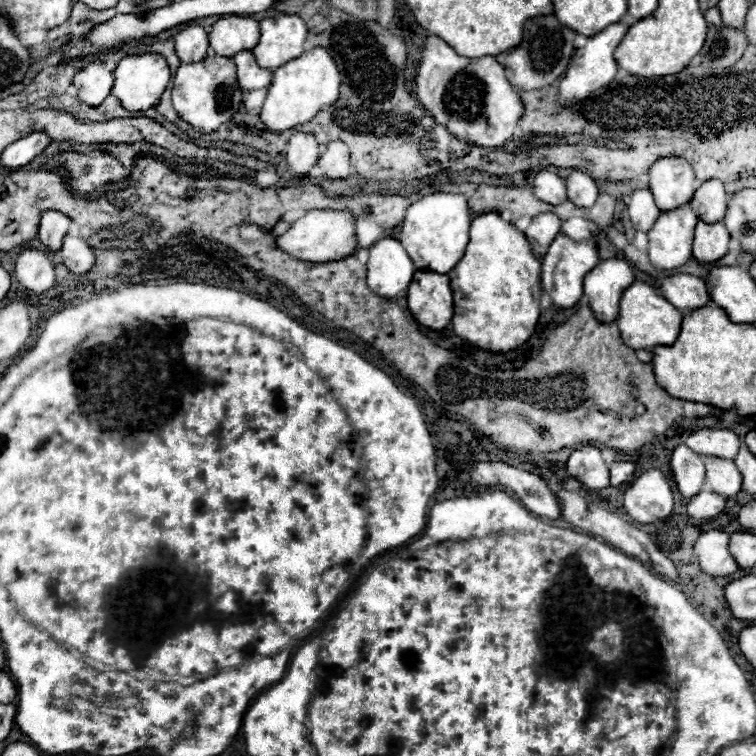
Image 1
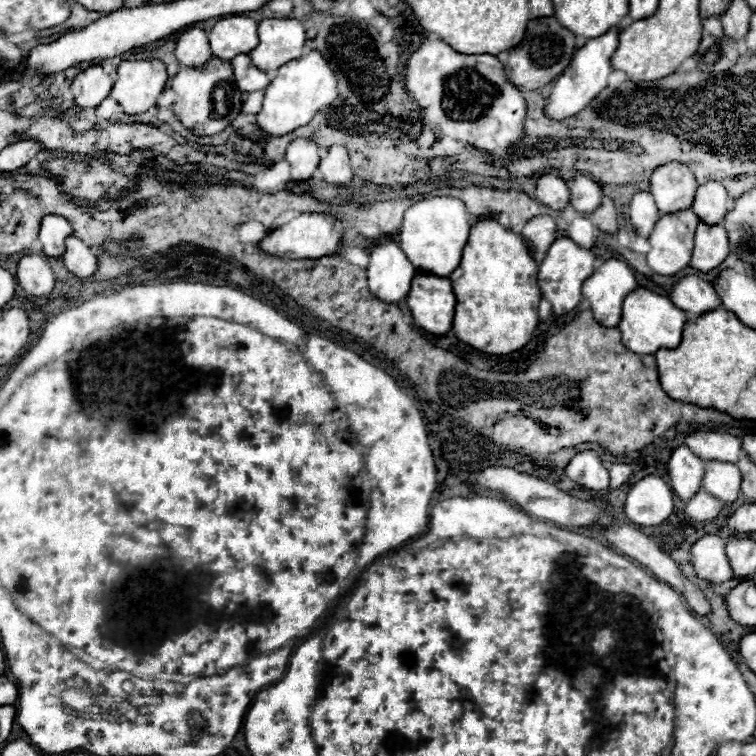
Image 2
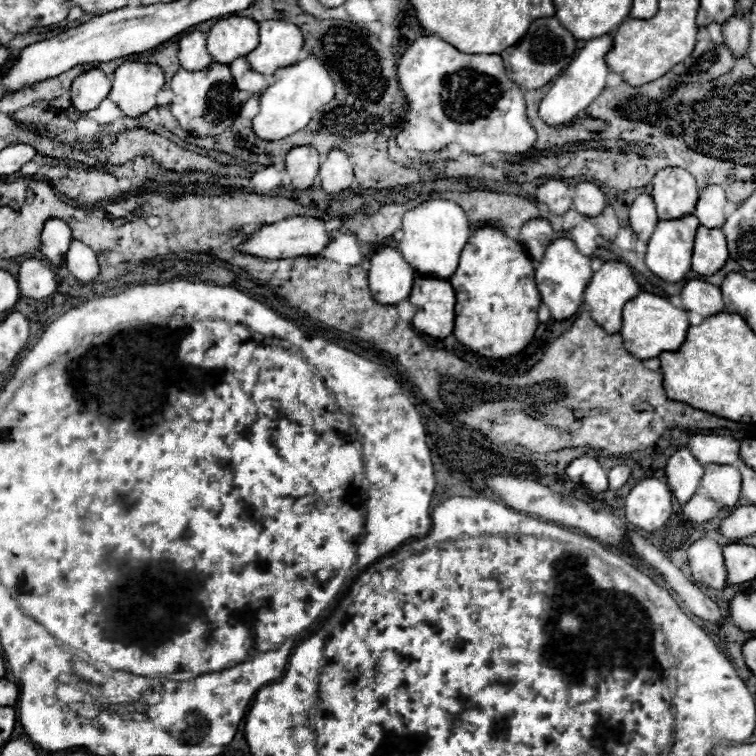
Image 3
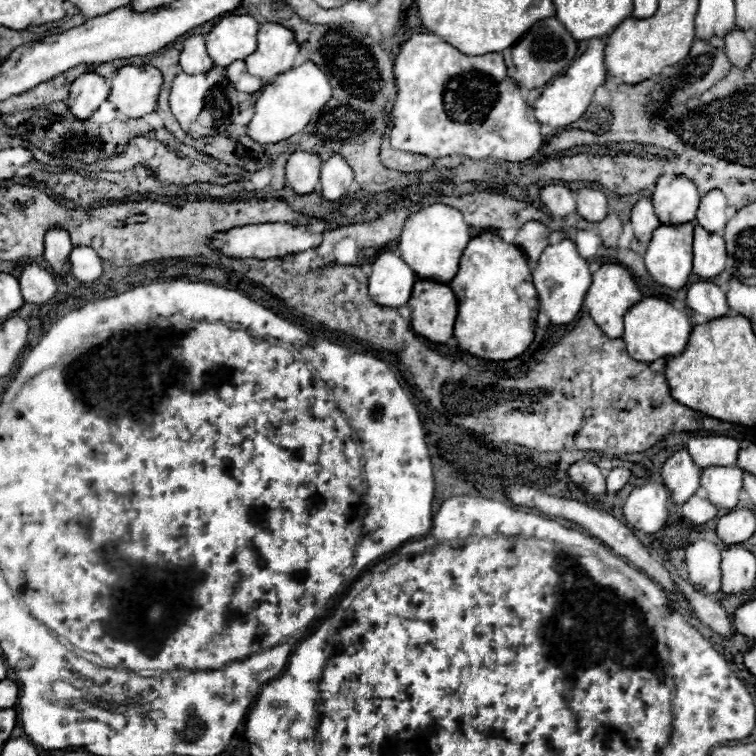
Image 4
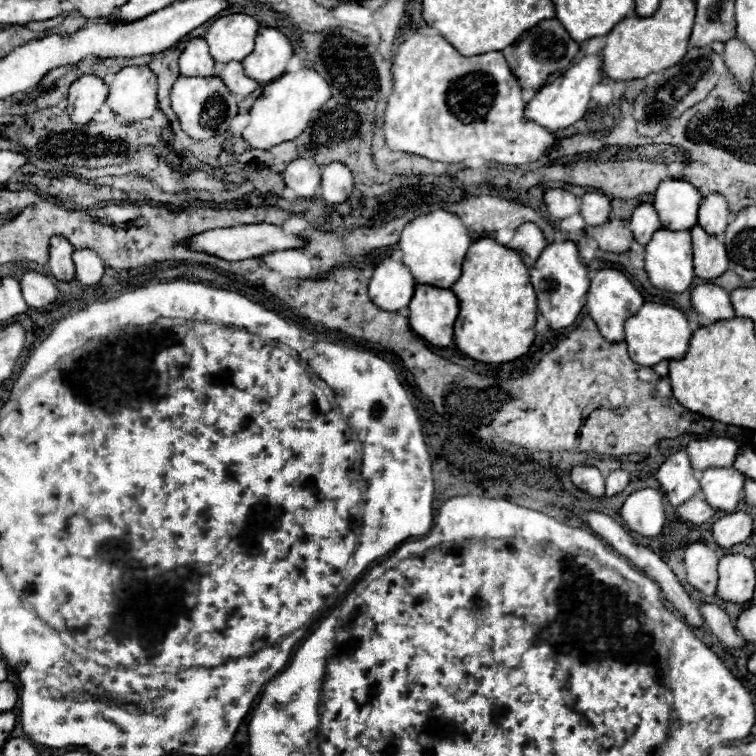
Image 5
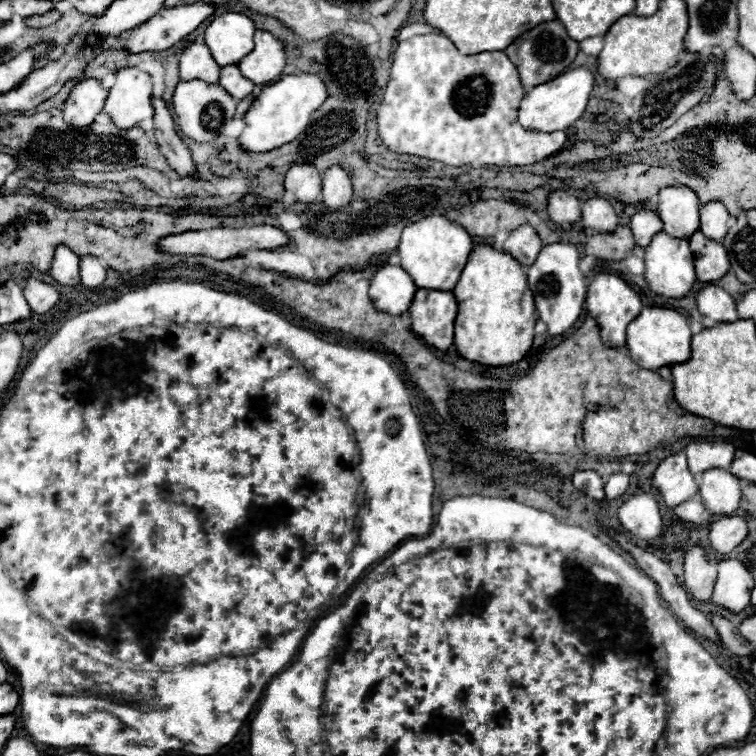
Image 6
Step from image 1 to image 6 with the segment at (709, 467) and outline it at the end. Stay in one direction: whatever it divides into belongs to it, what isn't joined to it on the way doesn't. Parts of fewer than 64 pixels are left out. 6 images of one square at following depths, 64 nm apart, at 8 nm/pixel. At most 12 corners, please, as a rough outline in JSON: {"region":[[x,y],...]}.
{"region":[[706,470],[698,488],[710,514],[732,516],[740,480],[728,470]]}

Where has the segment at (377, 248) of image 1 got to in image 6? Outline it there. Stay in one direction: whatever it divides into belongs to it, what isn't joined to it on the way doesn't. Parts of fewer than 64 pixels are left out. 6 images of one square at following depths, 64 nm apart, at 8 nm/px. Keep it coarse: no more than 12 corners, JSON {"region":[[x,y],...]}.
{"region":[[382,266],[370,282],[374,308],[408,312],[418,286],[406,270]]}

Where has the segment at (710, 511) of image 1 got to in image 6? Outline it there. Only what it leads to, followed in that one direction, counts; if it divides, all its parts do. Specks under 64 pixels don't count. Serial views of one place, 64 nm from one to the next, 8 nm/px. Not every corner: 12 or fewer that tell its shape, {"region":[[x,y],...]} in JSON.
{"region":[[698,498],[682,502],[674,514],[692,524],[706,524],[710,512]]}

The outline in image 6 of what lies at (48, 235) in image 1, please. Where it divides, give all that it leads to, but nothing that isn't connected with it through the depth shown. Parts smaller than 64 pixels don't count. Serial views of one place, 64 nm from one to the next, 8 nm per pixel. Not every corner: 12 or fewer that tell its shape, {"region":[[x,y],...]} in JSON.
{"region":[[56,248],[52,278],[64,286],[80,282],[78,256]]}

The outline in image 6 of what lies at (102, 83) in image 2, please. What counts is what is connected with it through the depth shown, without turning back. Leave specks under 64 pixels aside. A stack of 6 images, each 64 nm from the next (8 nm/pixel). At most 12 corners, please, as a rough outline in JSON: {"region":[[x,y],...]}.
{"region":[[98,80],[78,82],[64,120],[84,128],[102,112],[108,92]]}

